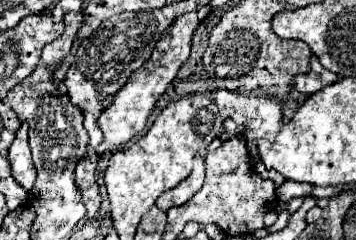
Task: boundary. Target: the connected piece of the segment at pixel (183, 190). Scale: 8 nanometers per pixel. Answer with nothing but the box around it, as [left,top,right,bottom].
[156,159,204,211]

